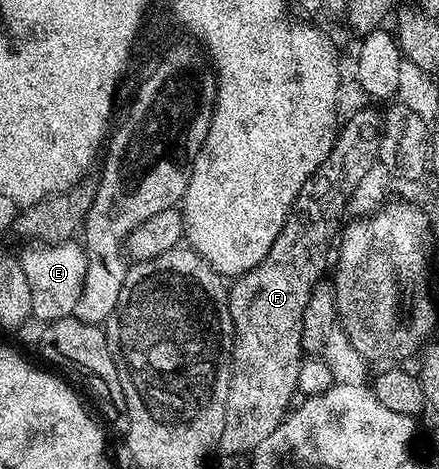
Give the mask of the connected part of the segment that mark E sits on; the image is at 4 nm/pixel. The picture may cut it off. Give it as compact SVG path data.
M34 242L25 252L20 252L21 269L27 273L27 285L31 285L32 318L41 319L42 324L53 323L56 319L68 319L73 314L75 305L81 296L85 274L87 273L87 256L80 242L39 243Z

